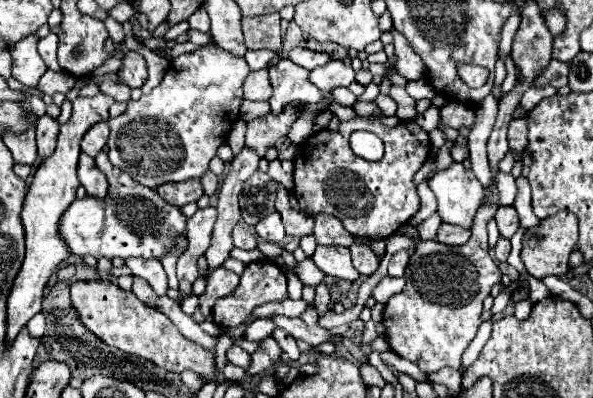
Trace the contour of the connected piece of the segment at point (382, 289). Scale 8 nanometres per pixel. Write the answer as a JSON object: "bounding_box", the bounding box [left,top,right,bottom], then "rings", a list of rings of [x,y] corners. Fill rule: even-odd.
{"bounding_box":[373,276,405,304],"rings":[[[387,276],[387,278],[383,278],[383,280],[377,284],[377,288],[373,290],[373,298],[375,298],[377,302],[385,304],[393,294],[401,292],[403,286],[405,286],[405,278],[389,278],[389,276]]]}

